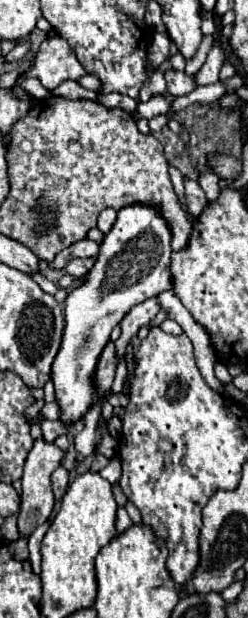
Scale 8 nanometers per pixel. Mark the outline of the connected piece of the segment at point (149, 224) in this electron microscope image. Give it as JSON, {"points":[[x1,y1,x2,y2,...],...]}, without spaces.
{"points":[[134,203,122,207,114,227,102,241,100,255,86,275,86,283,68,293,62,347,52,365,52,381,56,387,56,401,62,409,62,421,78,421,94,403,96,389,92,385,92,371,114,325,118,325,136,303,172,289,170,241,170,223,162,217,162,211,156,205]]}

